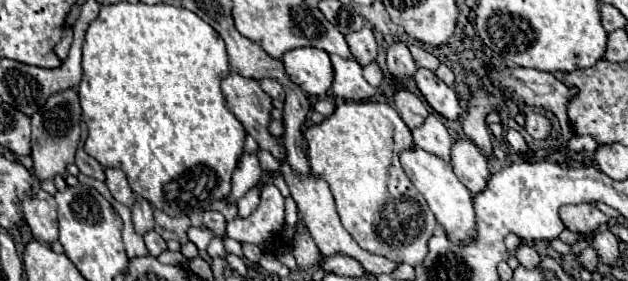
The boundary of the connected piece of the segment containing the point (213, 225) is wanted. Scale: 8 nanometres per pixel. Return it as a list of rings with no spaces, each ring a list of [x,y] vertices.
[[[204,212],[204,226],[214,232],[216,236],[224,236],[226,234],[226,220],[220,212]]]

